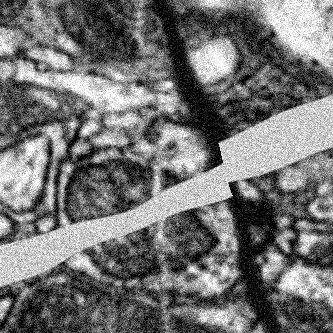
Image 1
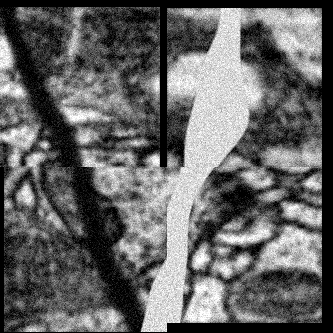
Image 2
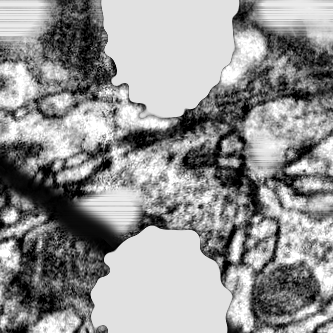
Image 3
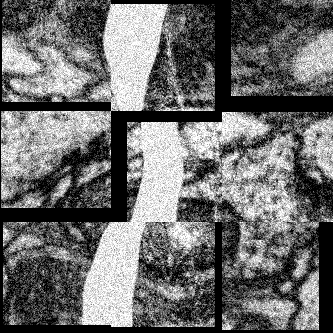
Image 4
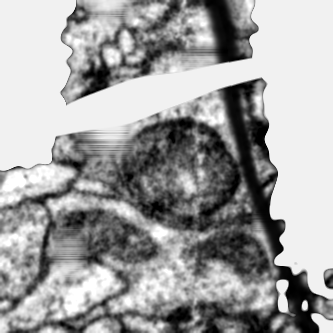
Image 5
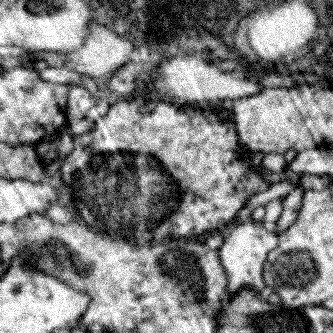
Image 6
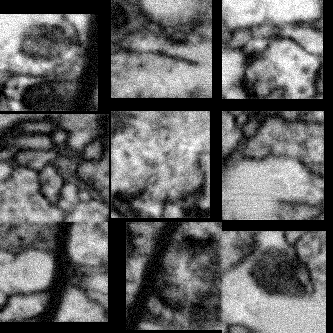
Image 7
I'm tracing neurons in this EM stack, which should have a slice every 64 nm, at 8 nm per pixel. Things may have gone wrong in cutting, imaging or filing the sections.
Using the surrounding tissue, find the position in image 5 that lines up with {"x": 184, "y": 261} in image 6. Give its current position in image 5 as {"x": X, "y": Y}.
{"x": 240, "y": 236}

